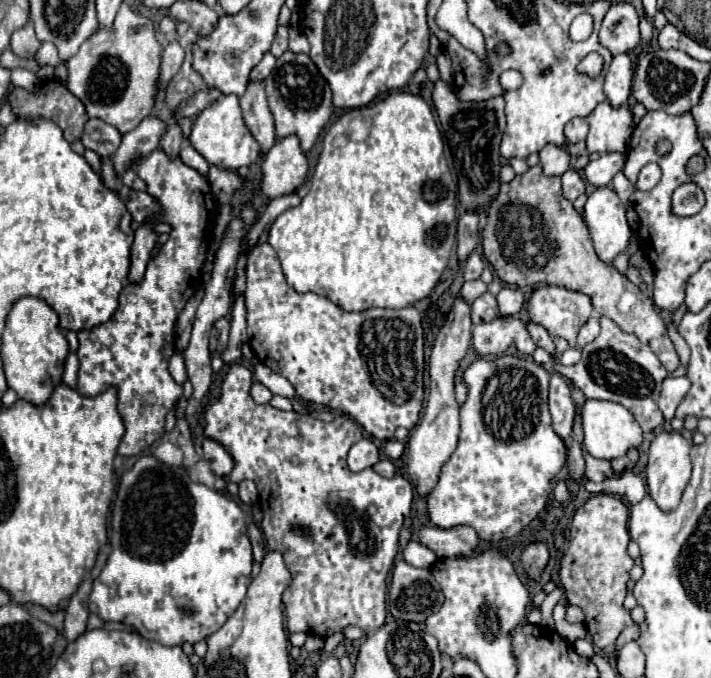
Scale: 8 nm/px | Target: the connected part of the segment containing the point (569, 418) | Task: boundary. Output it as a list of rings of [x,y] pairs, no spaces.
[[[552,374],[552,378],[550,378],[548,404],[550,404],[554,432],[560,438],[568,438],[572,434],[572,424],[574,424],[574,416],[576,416],[576,404],[572,400],[570,382],[560,374]]]

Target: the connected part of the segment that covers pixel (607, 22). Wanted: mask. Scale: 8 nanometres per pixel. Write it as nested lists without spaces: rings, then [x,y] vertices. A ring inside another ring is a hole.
[[[614,2],[600,28],[600,44],[614,56],[632,52],[640,44],[640,16],[632,4]]]

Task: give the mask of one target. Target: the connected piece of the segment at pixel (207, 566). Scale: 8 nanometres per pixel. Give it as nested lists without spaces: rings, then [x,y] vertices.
[[[154,456],[140,458],[130,470],[124,472],[124,476],[120,480],[120,486],[118,486],[116,502],[114,502],[114,508],[112,508],[110,544],[112,544],[110,558],[108,558],[104,570],[100,572],[100,576],[94,580],[94,588],[92,588],[92,594],[88,598],[90,612],[98,614],[106,622],[122,622],[122,624],[134,626],[144,638],[160,642],[164,646],[178,646],[178,644],[184,644],[184,642],[194,644],[198,640],[204,640],[212,632],[216,632],[228,620],[228,616],[236,610],[236,606],[242,602],[242,598],[246,594],[246,588],[252,580],[252,576],[250,576],[250,572],[252,572],[252,548],[250,548],[250,540],[248,540],[248,532],[246,532],[246,520],[244,520],[244,514],[242,514],[240,506],[234,500],[230,500],[228,496],[224,496],[216,490],[210,490],[204,484],[192,482],[184,468],[168,468],[168,466],[160,464]]]

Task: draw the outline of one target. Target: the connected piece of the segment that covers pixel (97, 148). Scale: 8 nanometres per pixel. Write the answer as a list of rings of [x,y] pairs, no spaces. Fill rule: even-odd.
[[[90,118],[86,122],[86,128],[84,128],[84,134],[82,134],[82,144],[88,148],[88,150],[94,150],[102,160],[104,158],[110,158],[118,146],[120,146],[120,132],[102,122],[100,118]]]

